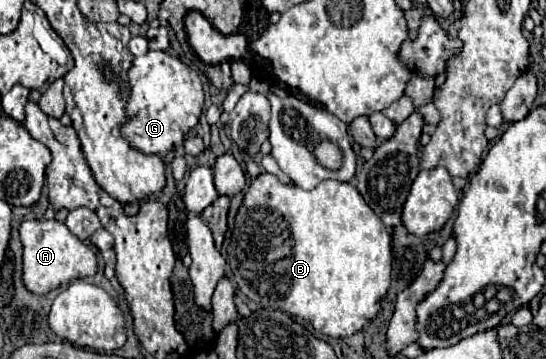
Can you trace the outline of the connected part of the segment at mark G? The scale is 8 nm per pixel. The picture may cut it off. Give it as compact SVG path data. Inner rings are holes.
M147 51L145 55L139 55L133 59L127 77L129 77L129 85L131 85L131 93L125 103L125 111L127 111L129 119L119 127L121 137L127 139L133 149L137 149L145 155L163 157L173 145L181 143L199 123L203 103L205 103L205 93L203 93L199 73L193 71L189 65L185 65L181 59L167 55L165 51Z

